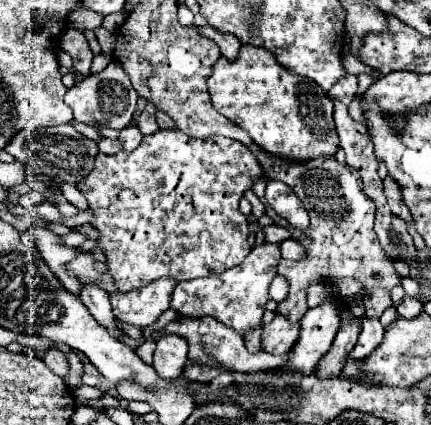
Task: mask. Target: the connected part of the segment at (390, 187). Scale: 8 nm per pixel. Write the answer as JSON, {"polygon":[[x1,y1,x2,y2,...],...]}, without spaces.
{"polygon":[[389,175,385,177,385,197,387,197,387,203,395,215,399,215,405,221,411,221,411,215,409,215,403,199,401,199,401,187]]}

